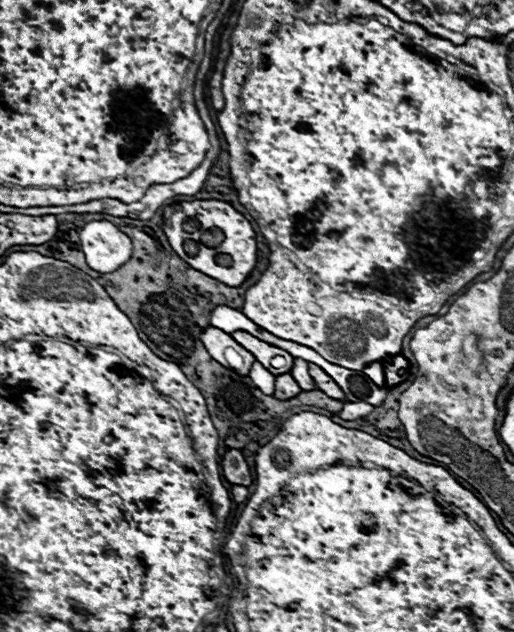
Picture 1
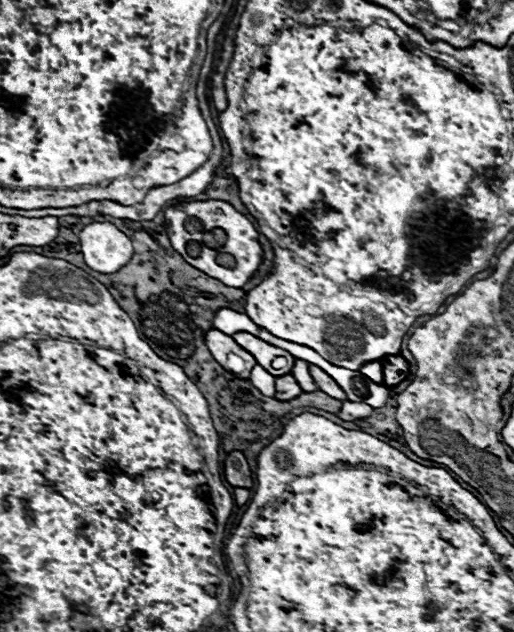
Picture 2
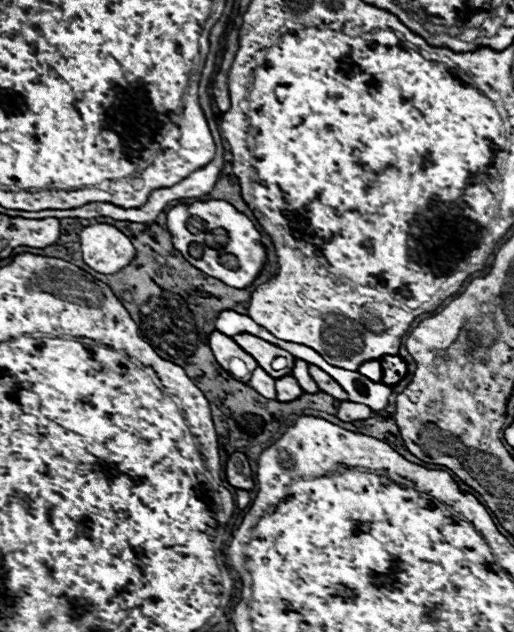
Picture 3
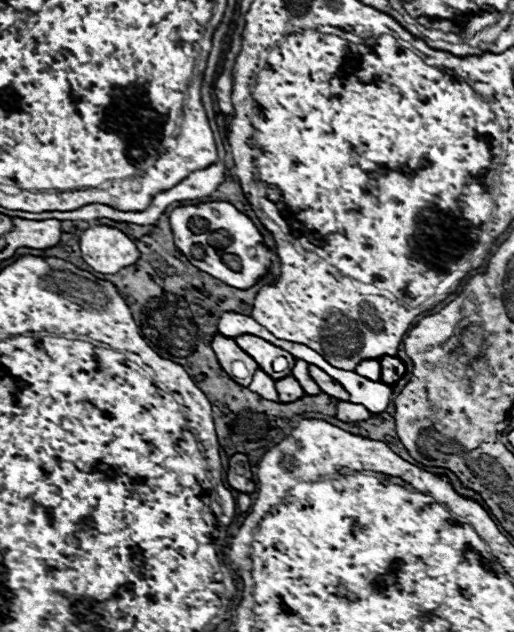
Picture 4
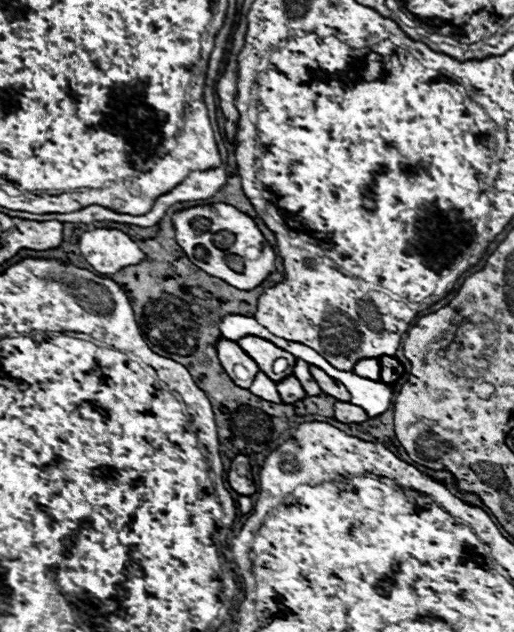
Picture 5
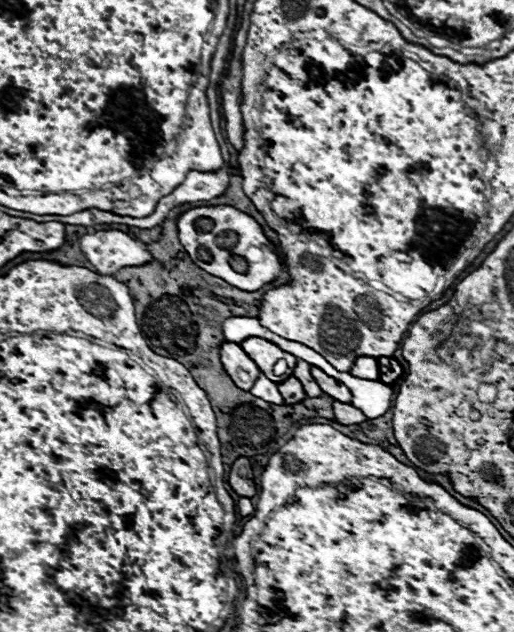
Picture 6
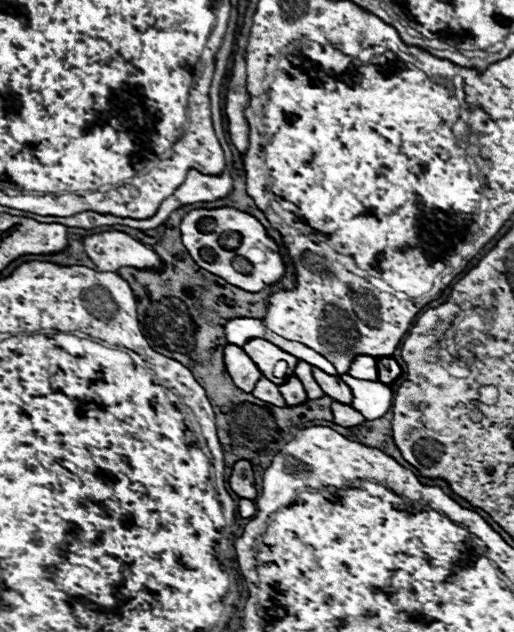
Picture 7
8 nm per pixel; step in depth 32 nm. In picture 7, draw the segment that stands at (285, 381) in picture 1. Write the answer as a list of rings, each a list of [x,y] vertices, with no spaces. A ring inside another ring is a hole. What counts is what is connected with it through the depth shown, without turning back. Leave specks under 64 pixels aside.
[[[294,376],[288,378],[288,382],[284,382],[284,384],[280,386],[280,394],[284,396],[284,402],[286,402],[288,406],[296,406],[296,404],[300,404],[302,400],[306,400],[306,392],[304,392],[300,380],[294,378]]]

